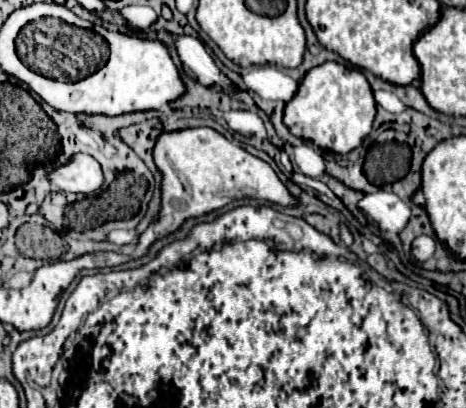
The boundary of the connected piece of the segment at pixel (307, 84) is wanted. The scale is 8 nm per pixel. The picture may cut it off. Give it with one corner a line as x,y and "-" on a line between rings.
325,62
305,74
295,98
285,104
283,122
293,136
303,138
317,148
347,154
355,150
371,132
375,106
371,86
359,70
337,62

